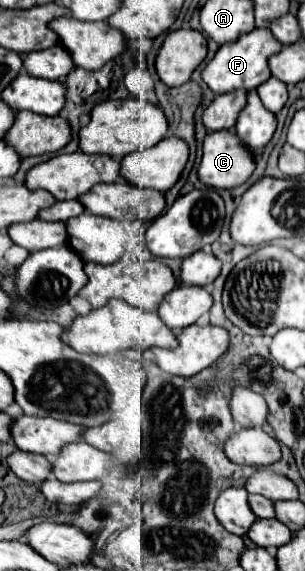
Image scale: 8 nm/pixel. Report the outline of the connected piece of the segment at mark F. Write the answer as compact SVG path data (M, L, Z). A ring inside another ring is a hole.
M253 29L249 33L241 33L237 37L237 41L231 41L227 45L219 47L215 57L207 63L201 77L215 95L223 95L223 93L229 93L235 89L247 89L247 91L255 89L271 77L267 61L271 55L279 53L281 47L283 45L273 37L271 29Z

